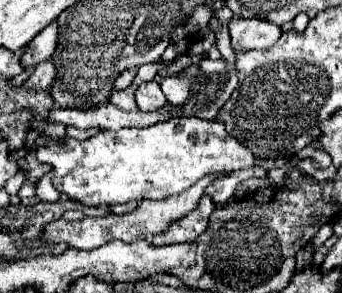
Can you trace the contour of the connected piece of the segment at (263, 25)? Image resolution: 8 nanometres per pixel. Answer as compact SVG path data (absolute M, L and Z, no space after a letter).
M232 17L228 21L228 31L234 49L268 49L282 35L282 29L274 23L242 17Z

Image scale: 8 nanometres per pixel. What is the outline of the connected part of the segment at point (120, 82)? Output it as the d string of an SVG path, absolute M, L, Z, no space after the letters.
M126 69L126 71L122 71L122 73L118 75L118 79L114 81L114 87L116 87L116 89L126 89L126 87L132 83L132 79L136 77L136 71L138 71L138 69Z

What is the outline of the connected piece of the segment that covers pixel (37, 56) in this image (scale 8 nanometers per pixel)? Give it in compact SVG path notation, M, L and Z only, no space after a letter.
M58 21L50 23L50 27L46 27L46 31L42 31L42 35L34 37L34 43L28 43L28 47L22 55L22 65L34 67L36 63L50 59L56 45L58 45Z

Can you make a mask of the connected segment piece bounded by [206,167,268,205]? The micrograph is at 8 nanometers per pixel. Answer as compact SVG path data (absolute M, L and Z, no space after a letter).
M250 167L250 169L242 169L242 171L236 171L236 173L230 173L230 175L224 175L220 179L214 179L208 187L206 187L206 193L210 193L212 201L216 205L220 203L226 203L232 195L234 195L234 189L246 181L246 179L252 179L252 177L268 177L268 171L262 169L262 167L256 167L256 171Z

